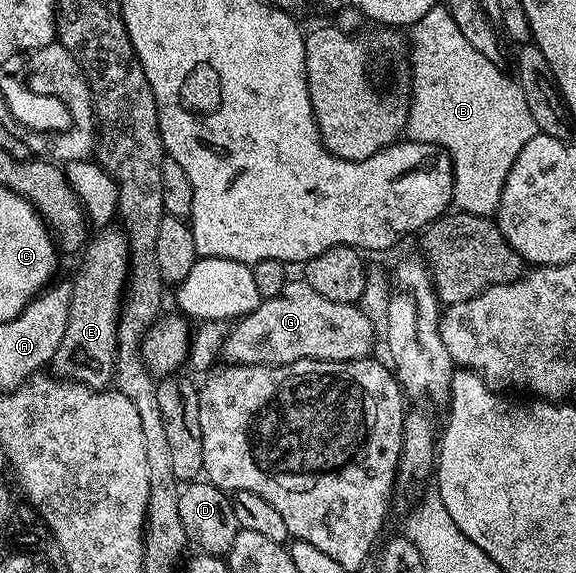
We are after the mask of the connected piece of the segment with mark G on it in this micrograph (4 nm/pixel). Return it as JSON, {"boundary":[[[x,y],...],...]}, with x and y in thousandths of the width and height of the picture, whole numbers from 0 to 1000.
{"boundary":[[[519,489],[495,494],[491,513],[458,518],[439,545],[413,557],[394,581],[384,618],[410,639],[493,639],[524,625],[604,632],[646,616],[651,576],[653,564],[622,532],[571,524]]]}

